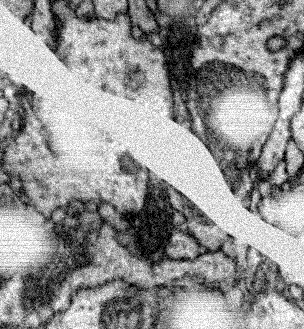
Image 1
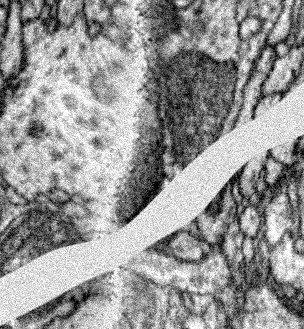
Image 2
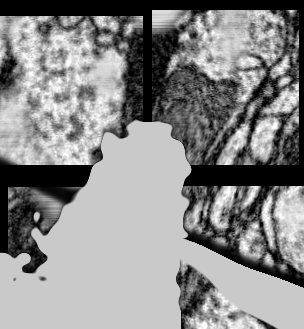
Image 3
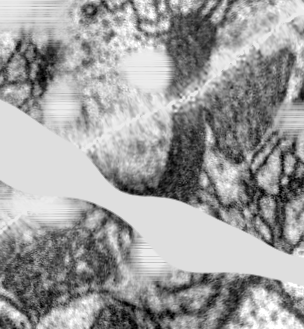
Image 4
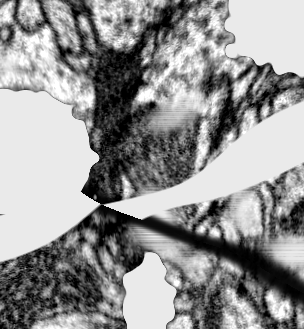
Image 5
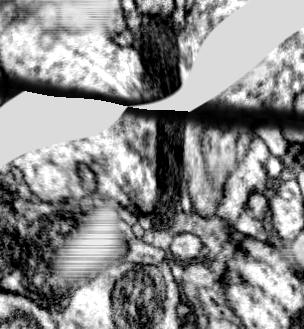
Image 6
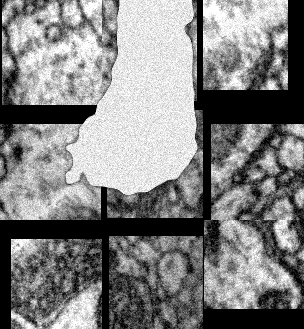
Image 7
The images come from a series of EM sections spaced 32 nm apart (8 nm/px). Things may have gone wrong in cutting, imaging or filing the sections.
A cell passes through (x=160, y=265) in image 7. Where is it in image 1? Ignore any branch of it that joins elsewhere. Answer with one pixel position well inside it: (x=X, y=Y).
(x=182, y=246)

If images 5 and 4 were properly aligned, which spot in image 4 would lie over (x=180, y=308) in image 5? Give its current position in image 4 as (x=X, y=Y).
(x=185, y=304)

